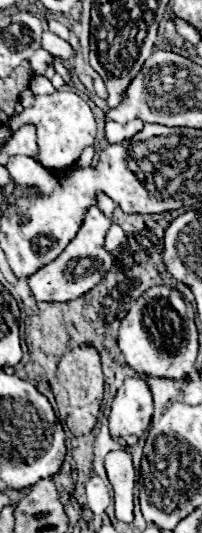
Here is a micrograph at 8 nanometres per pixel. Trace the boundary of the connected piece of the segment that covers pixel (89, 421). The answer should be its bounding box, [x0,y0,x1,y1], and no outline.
[52,346,104,436]

